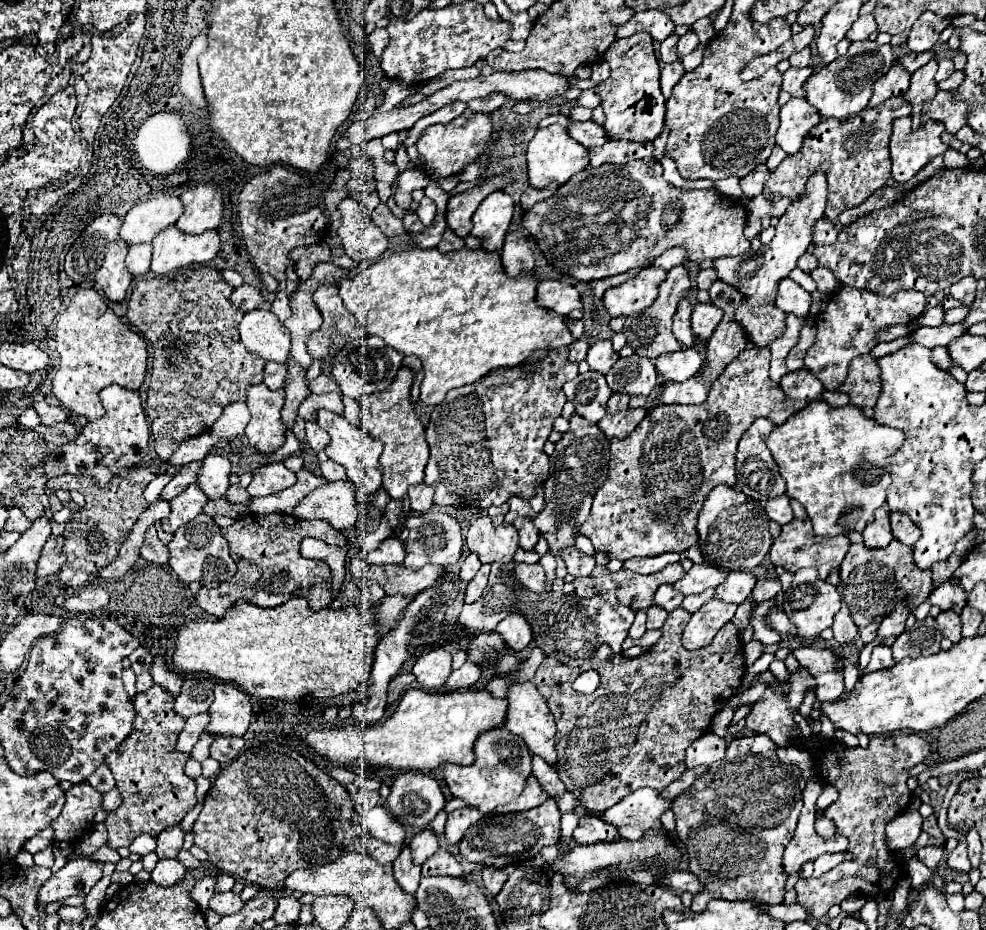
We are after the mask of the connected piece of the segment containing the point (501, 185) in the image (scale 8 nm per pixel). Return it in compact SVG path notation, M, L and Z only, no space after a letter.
M504 173L504 175L496 175L494 179L484 177L476 187L466 189L464 193L458 193L454 197L450 197L448 201L448 211L446 211L446 221L450 225L450 229L460 235L466 237L472 229L472 215L478 209L478 205L494 191L502 191L506 187L510 187L514 183L512 173Z

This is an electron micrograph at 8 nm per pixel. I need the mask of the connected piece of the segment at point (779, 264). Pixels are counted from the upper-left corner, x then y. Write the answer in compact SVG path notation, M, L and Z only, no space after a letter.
M816 171L810 175L806 183L806 191L798 199L794 199L788 211L780 217L776 225L776 235L770 243L762 245L750 255L732 257L732 259L722 257L714 261L714 269L718 271L718 277L724 283L730 283L732 287L740 289L740 293L746 297L746 303L740 305L736 311L736 319L746 329L750 341L756 347L766 347L768 341L774 341L784 331L786 315L774 305L776 285L780 279L788 277L788 273L796 267L798 257L806 253L808 245L812 243L812 225L816 219L824 215L824 207L826 207L826 175L822 171Z

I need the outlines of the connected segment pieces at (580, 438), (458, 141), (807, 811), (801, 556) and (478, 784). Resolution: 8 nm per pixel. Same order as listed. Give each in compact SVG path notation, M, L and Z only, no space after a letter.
M580 415L570 417L570 429L562 433L560 441L556 441L556 449L550 455L550 475L544 481L544 509L534 517L534 525L540 535L548 541L550 555L554 555L558 567L556 577L566 577L566 565L562 559L564 549L574 549L576 537L574 533L580 529L582 521L588 519L592 497L596 489L608 477L608 439L598 429L598 425L586 421Z
M466 109L460 117L452 119L446 125L440 125L440 123L430 125L418 139L416 147L418 147L418 153L422 155L422 159L426 161L426 165L446 177L446 175L460 173L468 163L472 163L484 151L484 145L490 141L492 133L494 133L494 127L492 127L490 115Z
M810 779L802 791L804 807L796 825L796 831L786 845L784 851L784 871L788 875L796 875L798 869L822 853L842 853L848 847L848 839L842 835L834 835L830 839L818 837L814 833L814 815L816 815L816 799L822 793L822 785L816 779Z
M792 519L786 523L780 531L780 535L774 539L772 549L768 553L770 561L774 567L782 567L788 573L798 573L804 567L814 567L818 569L820 579L826 579L832 569L840 567L844 561L844 555L850 547L850 539L846 535L836 535L836 537L816 537L812 531L810 519Z
M494 727L490 731L480 733L474 743L474 763L468 767L462 765L444 765L444 781L450 793L458 799L464 799L466 805L476 807L480 813L492 813L496 807L510 803L524 789L524 779L530 775L530 751L520 741L520 737L508 733L506 727Z

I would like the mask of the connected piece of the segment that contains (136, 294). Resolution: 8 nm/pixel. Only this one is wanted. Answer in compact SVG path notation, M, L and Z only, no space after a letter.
M196 267L196 269L184 269L180 273L176 273L174 277L150 277L150 279L142 279L138 281L138 285L134 287L132 295L130 295L130 301L128 301L128 321L130 325L138 327L138 331L144 335L144 339L148 339L152 343L152 377L150 377L150 389L148 389L148 401L146 401L146 417L148 417L148 423L150 423L150 431L152 431L152 437L154 437L154 451L158 453L158 457L162 461L168 461L172 457L172 453L180 447L182 441L186 441L188 437L194 437L194 435L200 435L202 431L208 431L216 419L222 415L224 407L228 403L234 403L234 401L244 401L244 389L248 385L254 385L254 383L262 383L262 369L264 369L264 359L260 359L256 353L248 351L240 339L240 331L236 325L240 325L240 317L244 317L240 313L240 309L236 309L228 297L232 293L234 287L230 287L224 279L222 279L222 273L216 271L214 267Z

